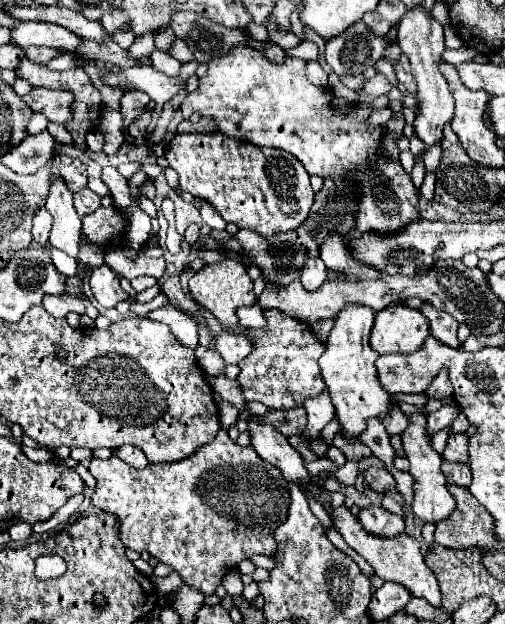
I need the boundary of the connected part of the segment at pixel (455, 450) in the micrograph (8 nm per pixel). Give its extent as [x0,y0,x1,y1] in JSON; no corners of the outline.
[443,434,469,462]

